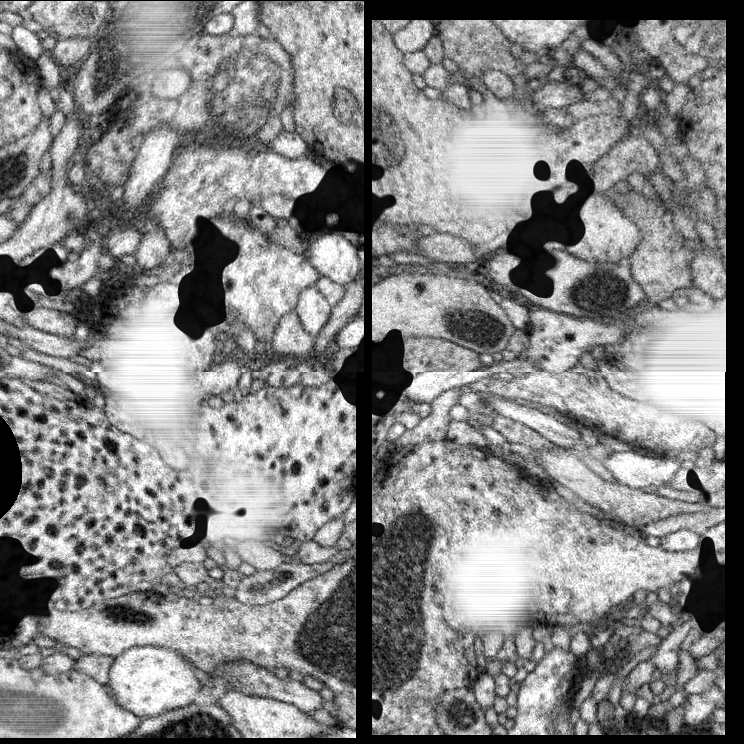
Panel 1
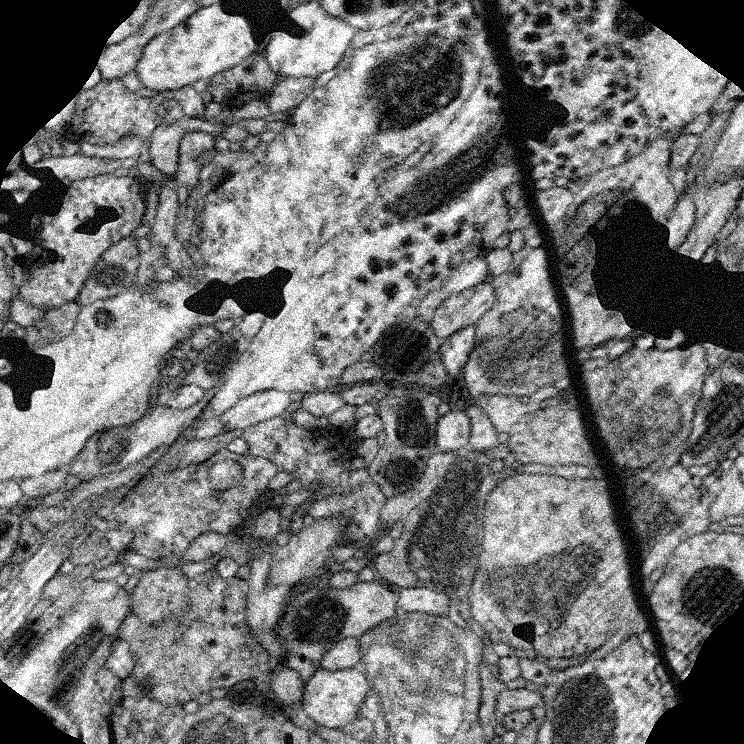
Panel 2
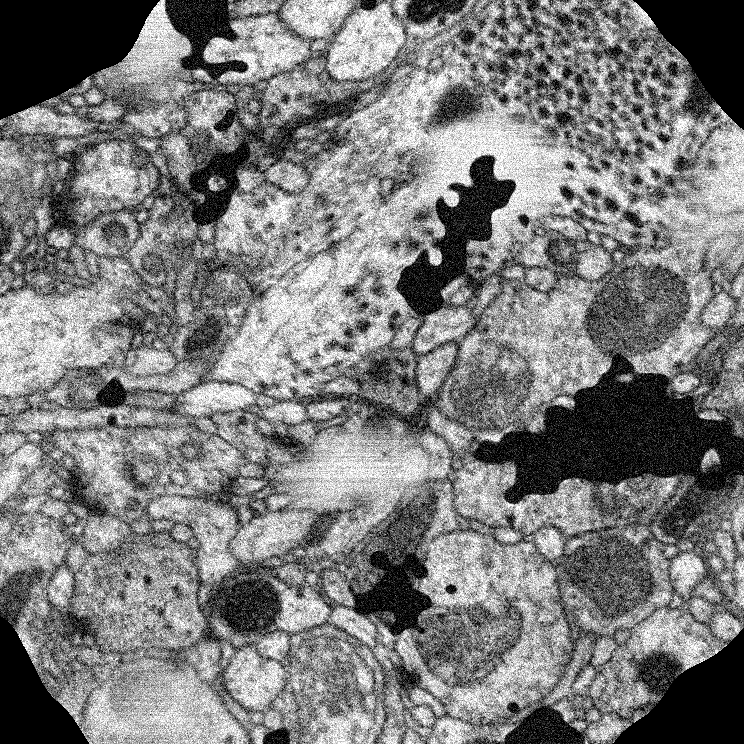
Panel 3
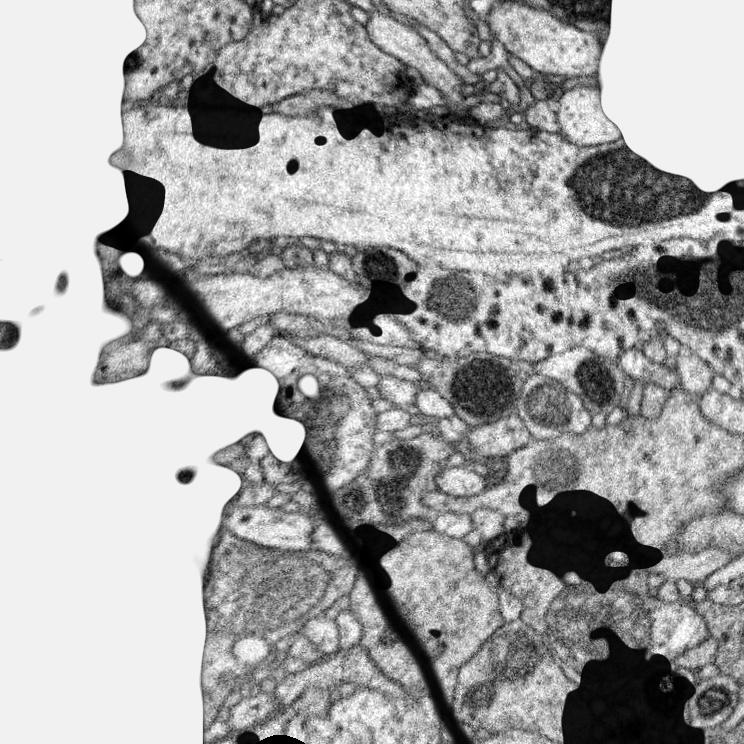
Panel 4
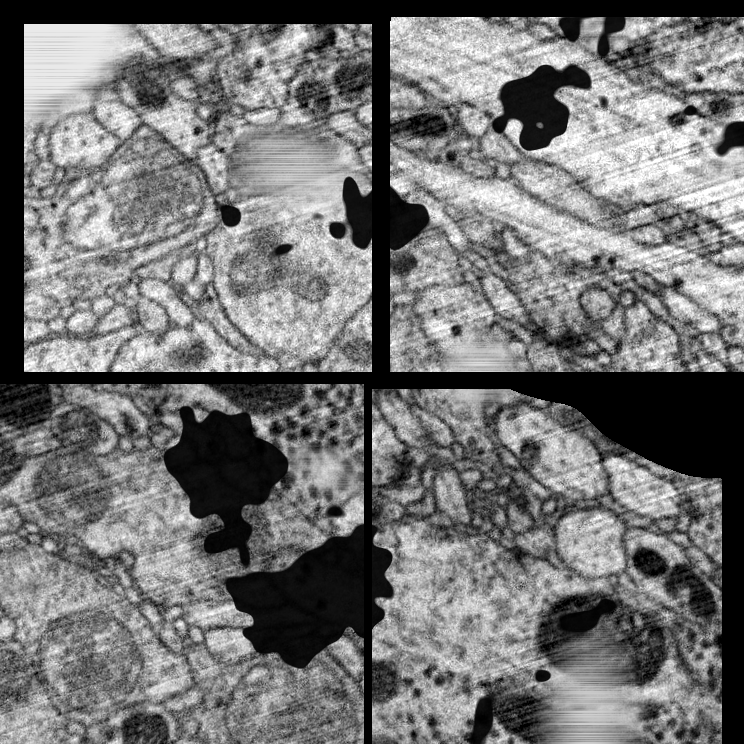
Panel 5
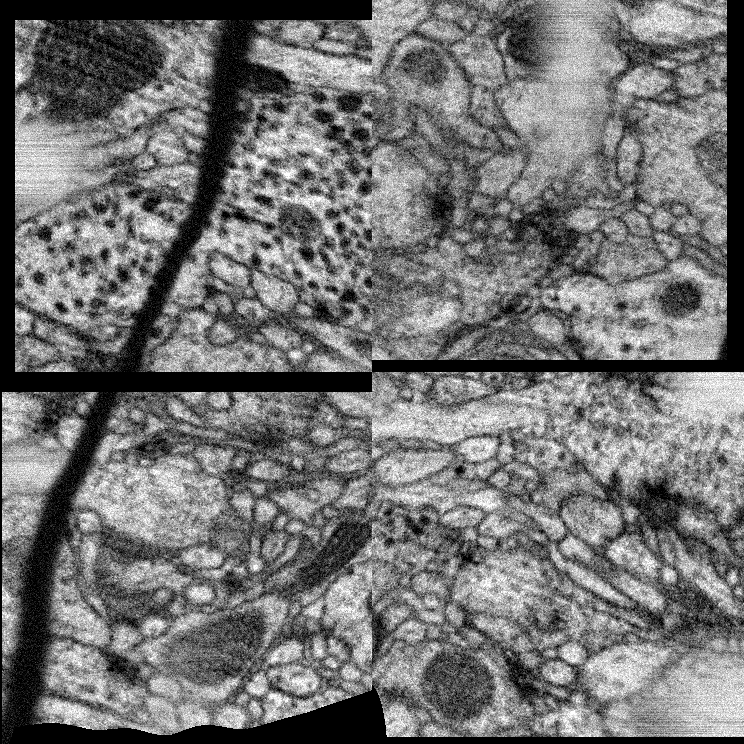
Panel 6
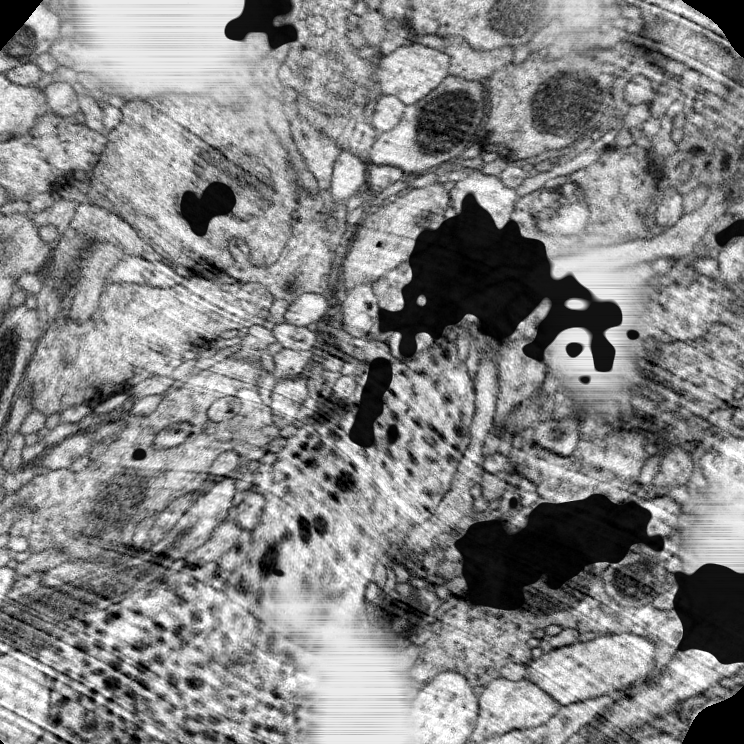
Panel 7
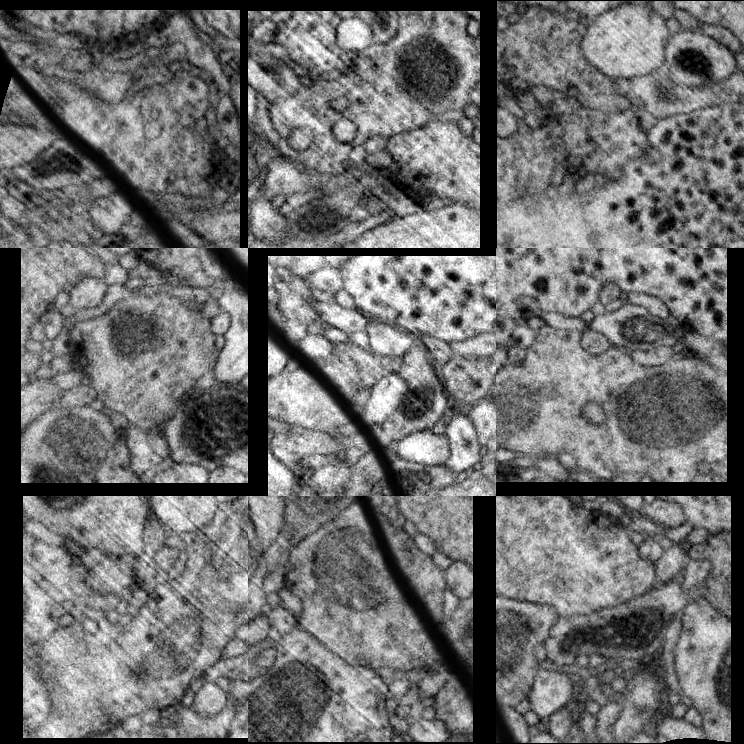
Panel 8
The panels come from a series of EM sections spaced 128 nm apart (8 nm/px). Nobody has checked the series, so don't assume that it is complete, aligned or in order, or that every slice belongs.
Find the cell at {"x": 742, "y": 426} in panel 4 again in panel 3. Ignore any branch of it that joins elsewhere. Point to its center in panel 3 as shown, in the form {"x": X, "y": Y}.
{"x": 595, "y": 264}

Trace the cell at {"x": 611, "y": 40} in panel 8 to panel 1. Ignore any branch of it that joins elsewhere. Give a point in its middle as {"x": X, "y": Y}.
{"x": 148, "y": 678}

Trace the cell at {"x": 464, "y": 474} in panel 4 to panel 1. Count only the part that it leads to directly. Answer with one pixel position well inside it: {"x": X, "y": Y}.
{"x": 338, "y": 257}

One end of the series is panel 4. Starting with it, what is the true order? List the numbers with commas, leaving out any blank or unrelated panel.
4, 5, 2, 3, 8, 7, 6, 1

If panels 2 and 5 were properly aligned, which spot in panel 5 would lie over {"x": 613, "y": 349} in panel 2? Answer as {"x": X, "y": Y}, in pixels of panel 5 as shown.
{"x": 141, "y": 602}

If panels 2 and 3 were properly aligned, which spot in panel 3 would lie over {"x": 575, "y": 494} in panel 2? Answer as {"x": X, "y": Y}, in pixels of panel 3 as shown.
{"x": 505, "y": 556}

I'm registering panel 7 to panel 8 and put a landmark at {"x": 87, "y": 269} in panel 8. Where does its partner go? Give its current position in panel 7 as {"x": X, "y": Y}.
{"x": 649, "y": 96}

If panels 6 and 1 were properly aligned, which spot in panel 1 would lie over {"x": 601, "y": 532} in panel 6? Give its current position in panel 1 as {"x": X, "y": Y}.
{"x": 540, "y": 447}

